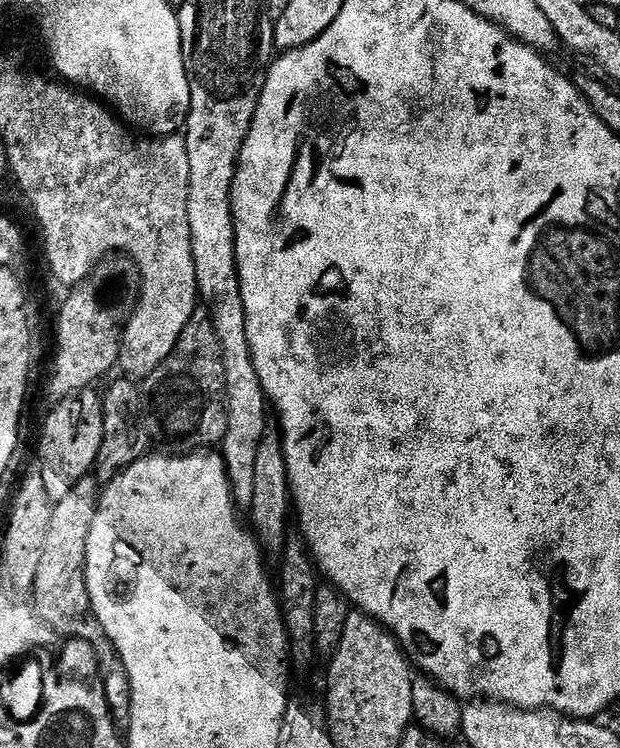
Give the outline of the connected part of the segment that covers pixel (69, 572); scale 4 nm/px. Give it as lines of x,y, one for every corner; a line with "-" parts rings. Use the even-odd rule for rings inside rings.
91,475
82,477
78,486
62,500
55,501
50,518
50,531
38,565
38,578
30,590
30,600
40,621
47,628
64,638
90,642
100,658
100,670
104,677
104,687
109,695
108,706
114,713
116,727
126,730
132,717
132,687
130,674
122,658
113,651
102,622
92,609
90,594
86,586
86,542
90,542
90,526
94,526
94,514
98,514
101,485

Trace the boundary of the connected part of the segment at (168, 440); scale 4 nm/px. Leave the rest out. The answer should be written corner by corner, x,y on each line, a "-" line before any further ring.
197,310
186,322
186,330
178,338
174,350
143,381
144,425
148,427
148,435
153,441
161,444
161,449
174,456
188,456
191,452
202,452
223,445
228,421
228,399
226,398
226,366
222,362
222,346
218,342
218,330
214,330
212,313

